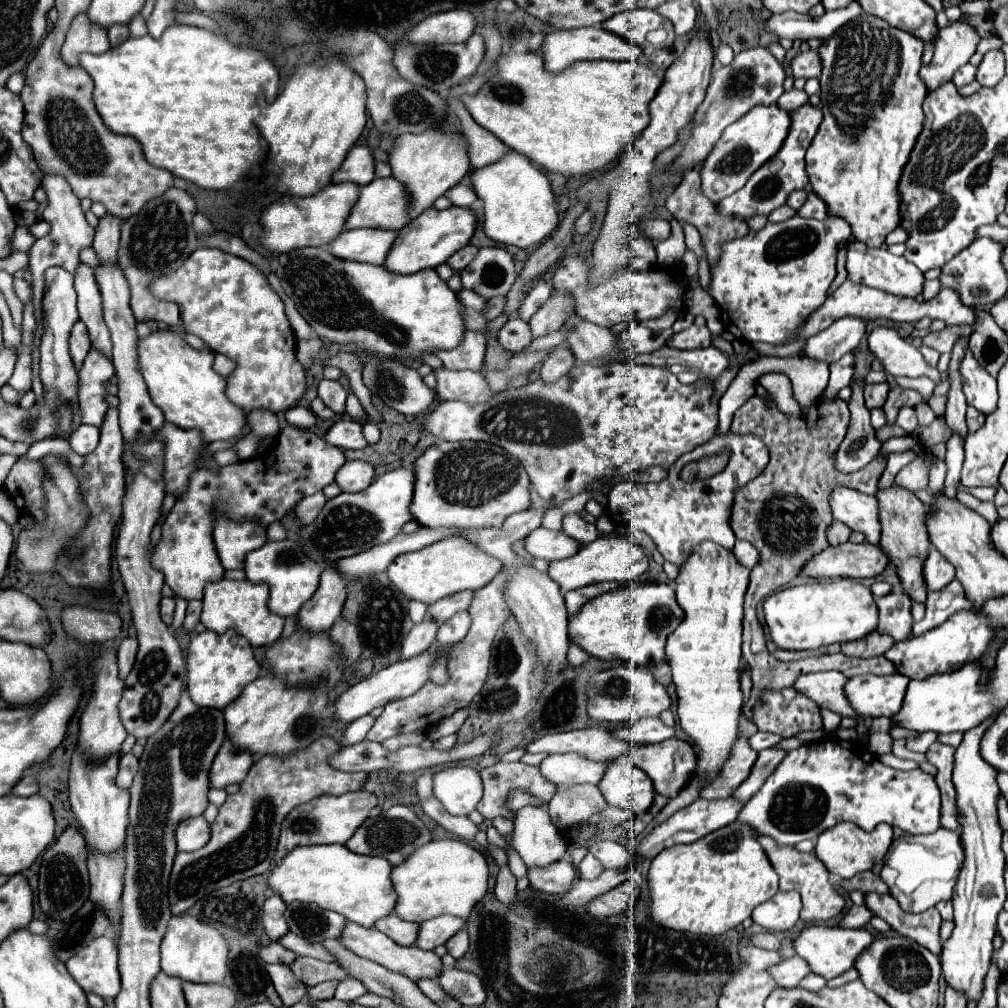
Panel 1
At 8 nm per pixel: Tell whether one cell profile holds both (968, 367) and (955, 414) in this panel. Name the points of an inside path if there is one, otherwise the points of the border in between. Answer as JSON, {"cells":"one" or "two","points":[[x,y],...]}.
{"cells":"two","points":[[968,406],[965,395],[962,391],[961,375],[958,375],[958,361],[962,360],[962,355],[965,353],[965,350],[969,346]]}

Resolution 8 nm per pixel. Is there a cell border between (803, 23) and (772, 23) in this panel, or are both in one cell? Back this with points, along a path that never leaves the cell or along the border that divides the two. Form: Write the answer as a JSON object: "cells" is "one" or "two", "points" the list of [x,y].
{"cells":"one","points":[[779,26]]}

